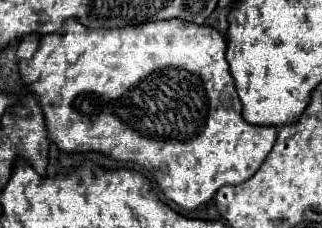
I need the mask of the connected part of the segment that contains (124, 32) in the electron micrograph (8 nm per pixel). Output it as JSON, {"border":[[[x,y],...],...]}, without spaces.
{"border":[[[65,21],[55,33],[43,35],[39,39],[39,49],[35,51],[31,59],[21,59],[19,75],[21,75],[21,81],[29,87],[29,91],[39,97],[49,137],[59,147],[61,153],[97,151],[115,161],[129,159],[137,165],[143,165],[153,173],[157,185],[161,187],[167,199],[175,201],[181,209],[191,211],[211,201],[213,195],[223,185],[237,185],[237,183],[251,179],[255,171],[261,167],[261,163],[265,161],[277,137],[275,127],[259,127],[259,125],[245,123],[241,115],[241,101],[237,97],[235,83],[233,83],[233,77],[229,73],[229,65],[225,59],[225,51],[227,51],[227,43],[219,31],[213,31],[207,25],[193,25],[187,21],[153,21],[149,25],[139,25],[139,27],[129,27],[129,29],[83,29],[81,25],[77,25],[77,21]]]}

